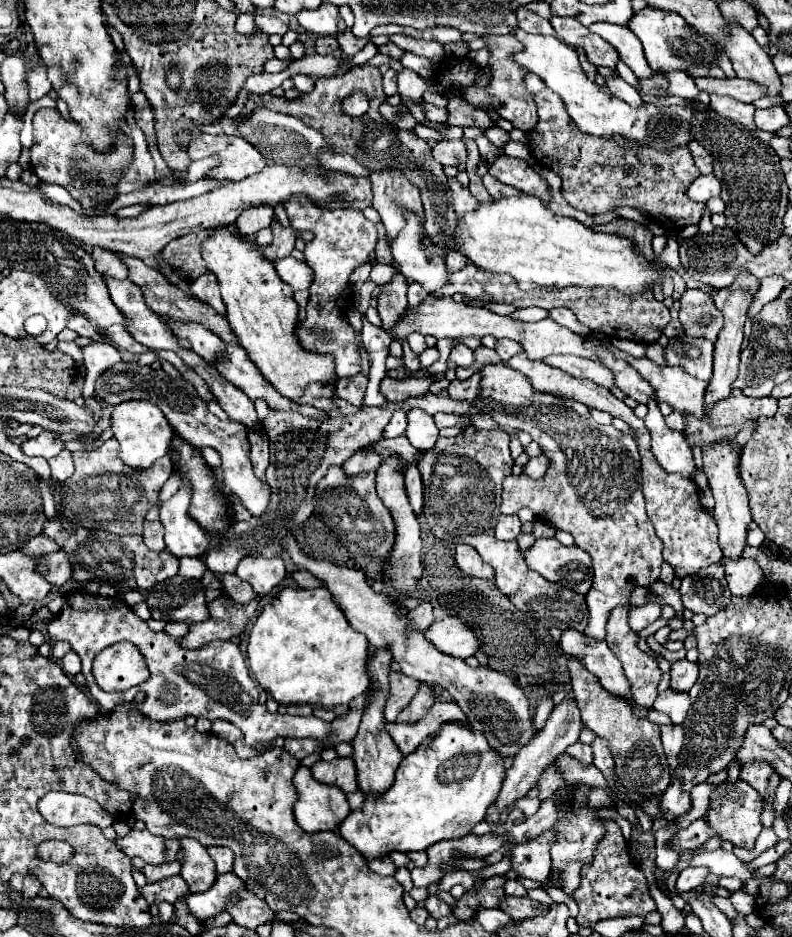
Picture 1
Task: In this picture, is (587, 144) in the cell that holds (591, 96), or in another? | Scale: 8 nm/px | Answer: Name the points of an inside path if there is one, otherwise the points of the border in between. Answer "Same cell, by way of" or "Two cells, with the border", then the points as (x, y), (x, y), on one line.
Two cells, with the border (546, 88), (559, 95), (572, 122), (584, 134), (596, 136), (619, 134), (656, 150), (667, 150)

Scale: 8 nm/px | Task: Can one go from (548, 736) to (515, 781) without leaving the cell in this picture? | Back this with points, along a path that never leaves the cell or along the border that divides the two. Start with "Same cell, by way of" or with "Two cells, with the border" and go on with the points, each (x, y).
Same cell, by way of (530, 759)

